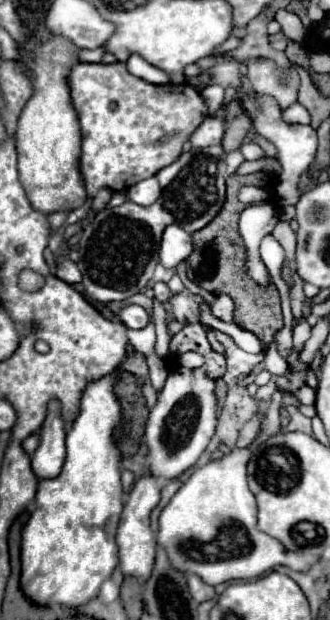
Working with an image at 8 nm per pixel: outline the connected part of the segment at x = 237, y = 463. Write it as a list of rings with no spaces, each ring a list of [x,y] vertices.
[[[276,388],[272,399],[273,410],[266,412],[261,433],[253,444],[248,448],[234,448],[232,452],[224,454],[222,458],[212,460],[202,468],[196,468],[192,472],[192,476],[172,496],[168,506],[162,510],[156,542],[164,548],[168,560],[172,560],[172,566],[180,568],[180,572],[192,572],[192,574],[200,576],[200,580],[204,580],[206,584],[216,586],[216,584],[222,584],[222,582],[228,582],[228,580],[260,578],[260,576],[272,572],[274,566],[288,566],[288,568],[298,570],[298,572],[310,570],[310,562],[300,558],[296,552],[290,552],[276,538],[272,538],[272,536],[268,536],[268,534],[264,534],[256,528],[256,498],[250,492],[248,482],[246,482],[248,460],[261,444],[270,437],[277,435],[281,430],[280,408],[282,400],[283,393],[279,388]]]

